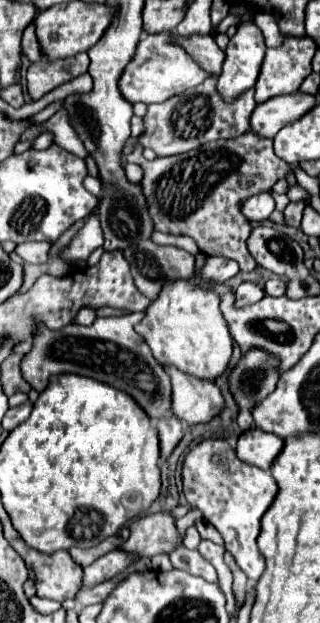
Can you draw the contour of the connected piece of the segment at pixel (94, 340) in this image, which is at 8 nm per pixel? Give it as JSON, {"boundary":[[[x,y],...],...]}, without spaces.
{"boundary":[[[134,312],[120,318],[96,318],[92,326],[68,324],[58,332],[42,332],[34,338],[34,348],[22,360],[22,374],[26,380],[42,392],[48,386],[50,376],[58,374],[80,374],[96,378],[126,392],[148,416],[150,420],[162,420],[172,416],[172,384],[164,366],[158,364],[134,330],[134,326],[144,318],[144,312]]]}

